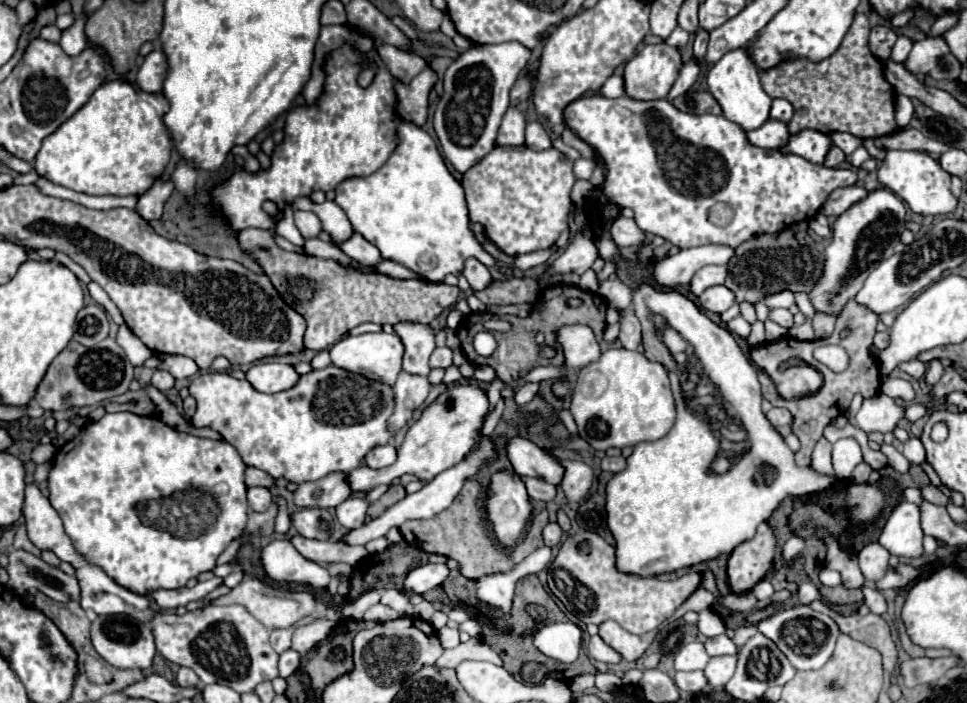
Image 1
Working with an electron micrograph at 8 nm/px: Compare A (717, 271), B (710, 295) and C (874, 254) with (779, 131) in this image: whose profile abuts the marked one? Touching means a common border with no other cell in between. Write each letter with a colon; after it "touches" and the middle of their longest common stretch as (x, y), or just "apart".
A: apart
B: apart
C: apart

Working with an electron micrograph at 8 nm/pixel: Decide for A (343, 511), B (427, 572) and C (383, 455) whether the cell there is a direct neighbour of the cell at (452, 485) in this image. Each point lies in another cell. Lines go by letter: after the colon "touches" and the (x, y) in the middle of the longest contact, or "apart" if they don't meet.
A: touches (355, 527)
B: apart
C: apart

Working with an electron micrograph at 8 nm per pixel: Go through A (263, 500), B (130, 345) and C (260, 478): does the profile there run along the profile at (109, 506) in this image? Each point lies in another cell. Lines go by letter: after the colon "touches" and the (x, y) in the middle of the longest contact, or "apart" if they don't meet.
A: touches (246, 499)
B: apart
C: touches (244, 477)

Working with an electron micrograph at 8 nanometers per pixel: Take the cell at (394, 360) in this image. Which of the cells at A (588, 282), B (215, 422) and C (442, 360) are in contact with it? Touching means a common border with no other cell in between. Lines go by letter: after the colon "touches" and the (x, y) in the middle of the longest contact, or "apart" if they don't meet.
A: apart
B: touches (362, 374)
C: apart

